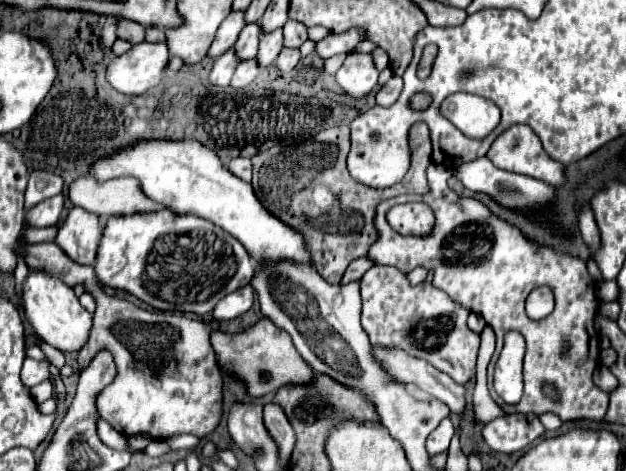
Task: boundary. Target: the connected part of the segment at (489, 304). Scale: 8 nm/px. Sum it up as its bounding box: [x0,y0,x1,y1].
[368,164,608,422]

